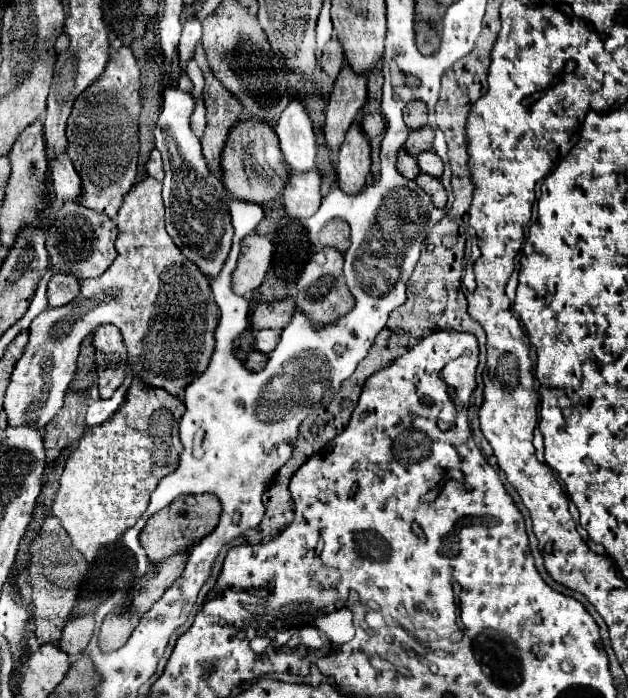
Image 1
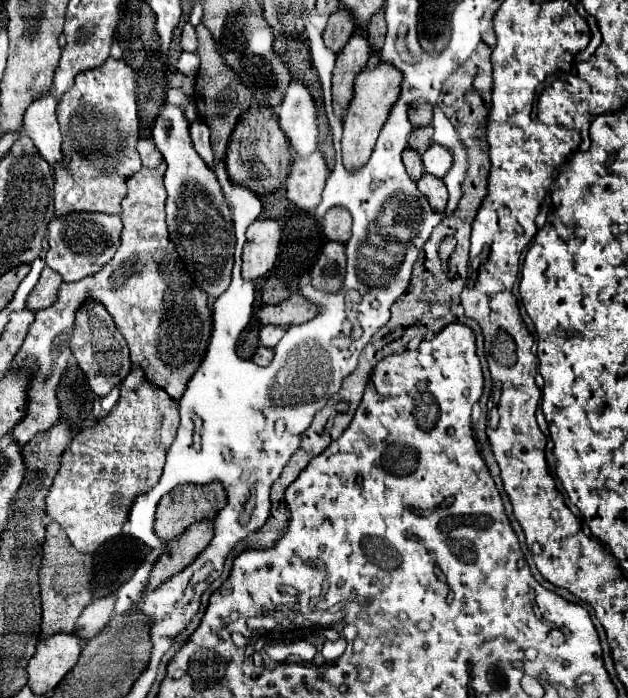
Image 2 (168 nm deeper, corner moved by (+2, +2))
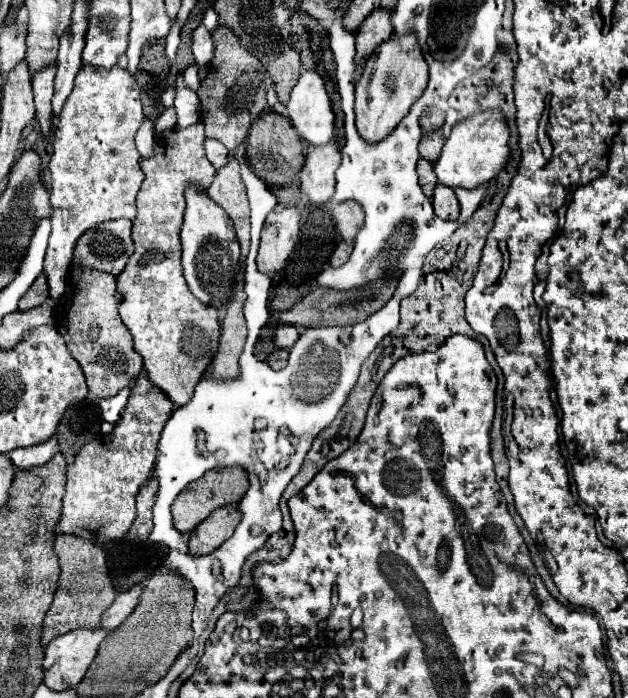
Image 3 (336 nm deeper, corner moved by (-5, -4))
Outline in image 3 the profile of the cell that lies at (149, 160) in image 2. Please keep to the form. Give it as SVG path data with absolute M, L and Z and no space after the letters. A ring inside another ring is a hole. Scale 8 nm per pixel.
M150 120L144 122L144 126L140 126L138 134L136 134L136 148L140 152L142 158L150 158L154 152L154 124Z

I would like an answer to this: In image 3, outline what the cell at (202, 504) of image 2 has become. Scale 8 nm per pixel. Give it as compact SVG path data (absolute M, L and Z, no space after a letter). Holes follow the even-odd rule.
M224 468L224 470L210 470L204 478L188 484L184 492L174 500L172 504L172 518L174 518L174 528L178 532L192 532L204 518L208 518L216 508L238 504L242 496L248 490L248 478L244 470L240 468Z

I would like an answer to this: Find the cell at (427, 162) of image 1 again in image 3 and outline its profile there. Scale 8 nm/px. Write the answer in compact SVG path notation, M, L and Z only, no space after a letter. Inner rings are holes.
M490 110L488 114L472 114L472 118L460 120L452 128L452 134L442 148L442 154L434 164L438 182L450 188L456 188L456 186L476 188L480 184L486 184L508 162L508 156L510 156L508 138L510 138L510 132L504 122L504 116L496 114L494 110Z

